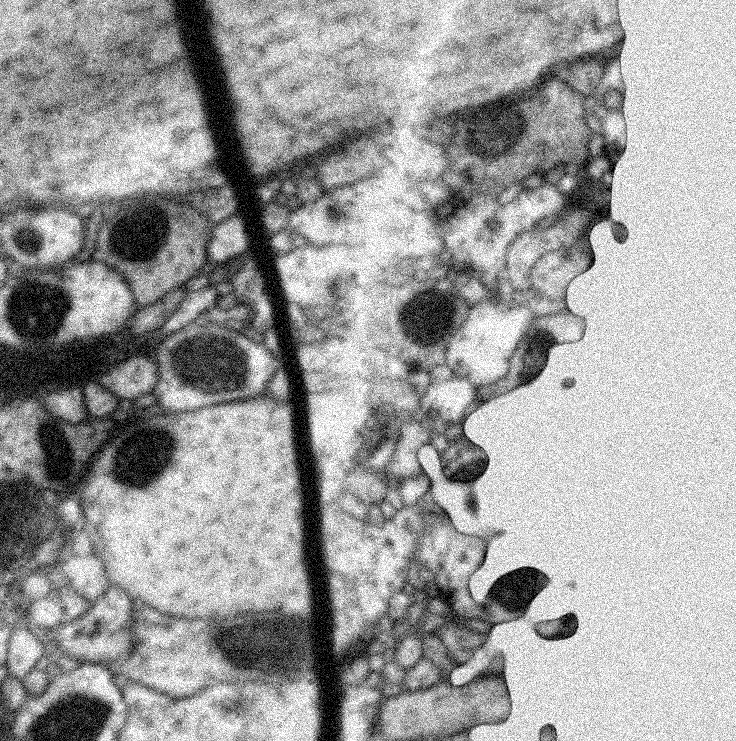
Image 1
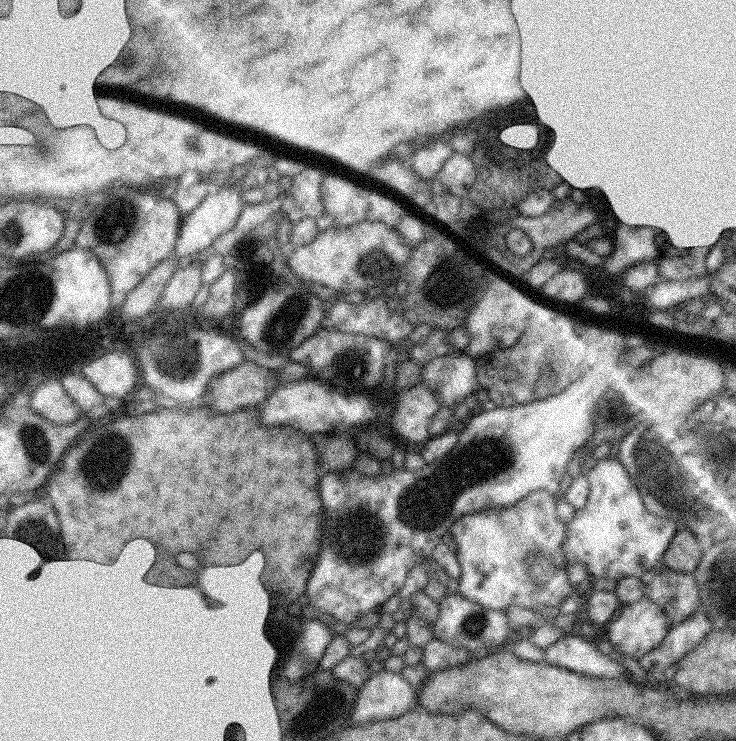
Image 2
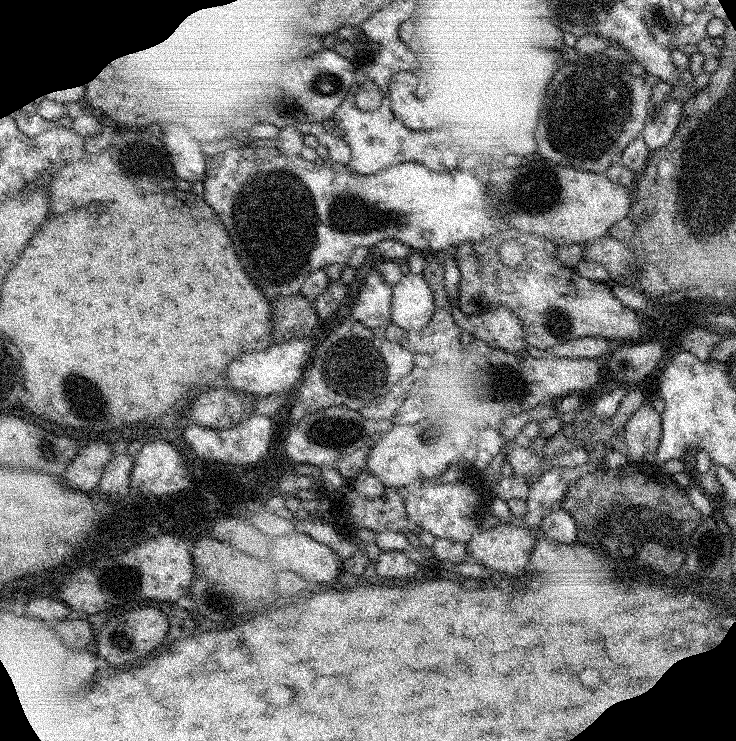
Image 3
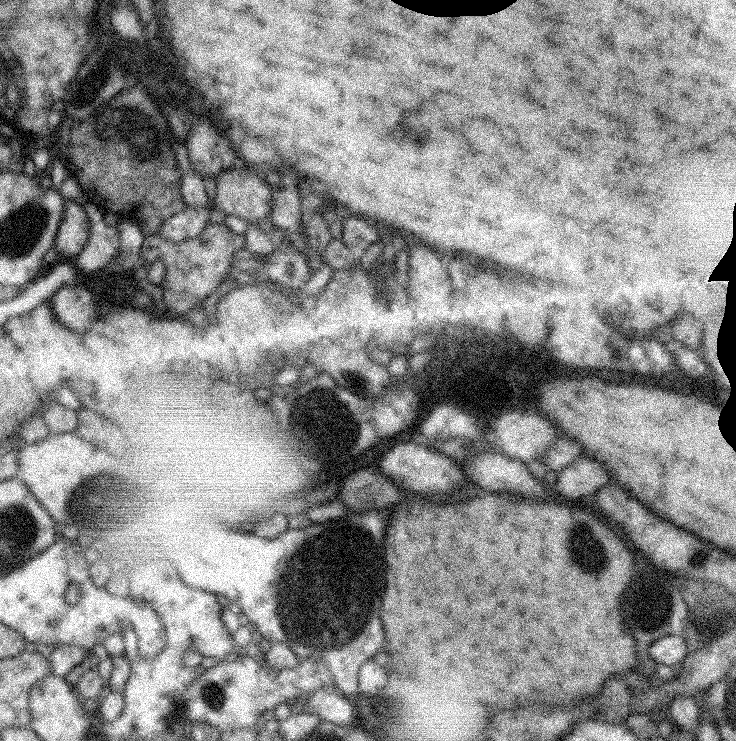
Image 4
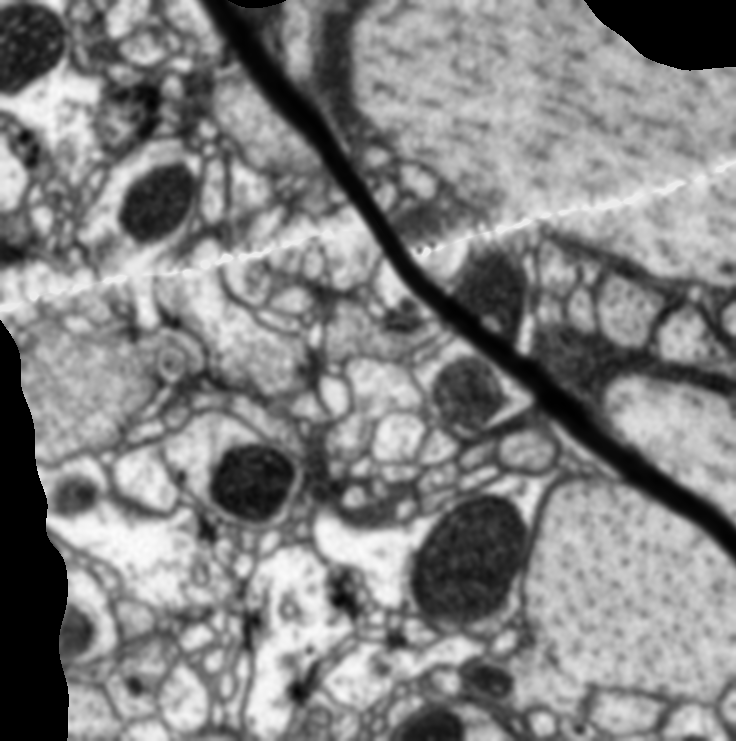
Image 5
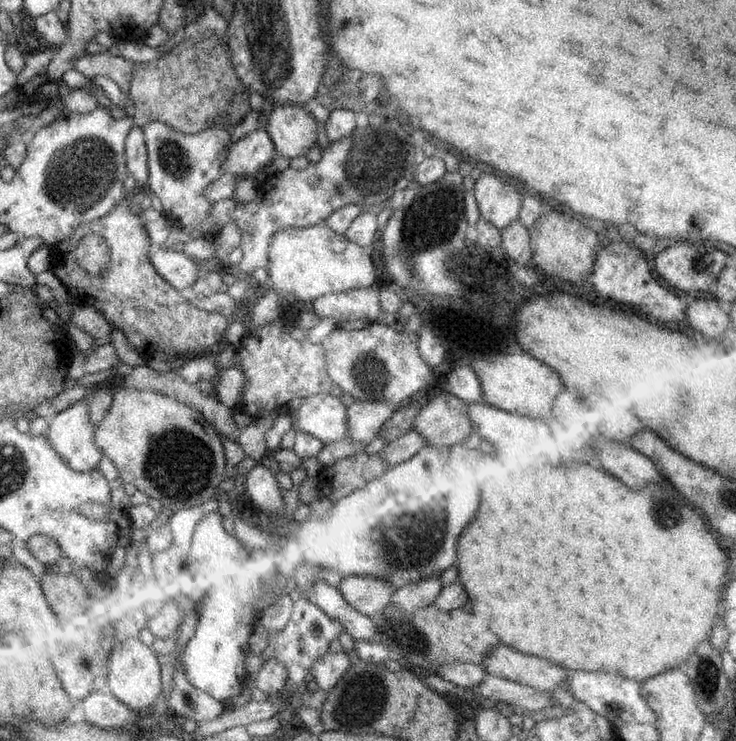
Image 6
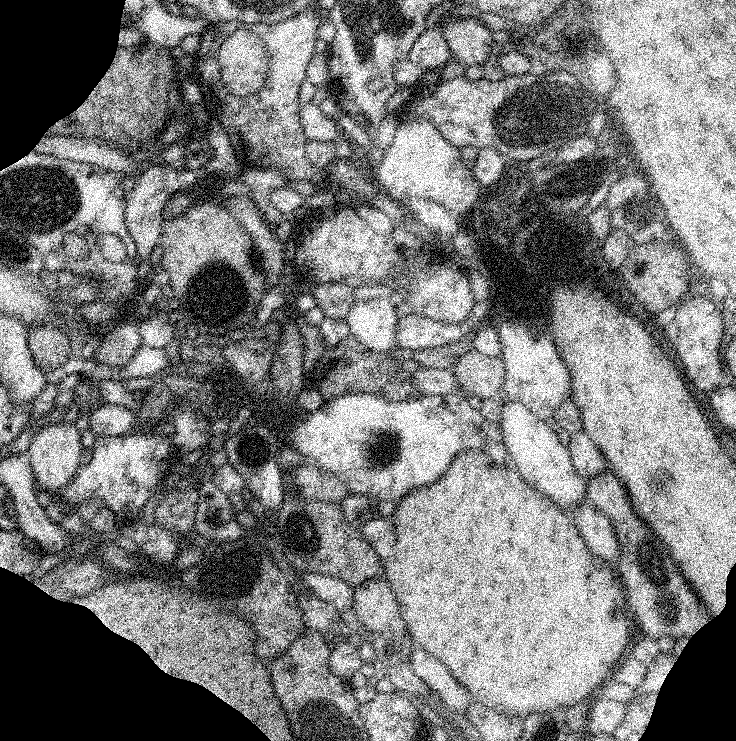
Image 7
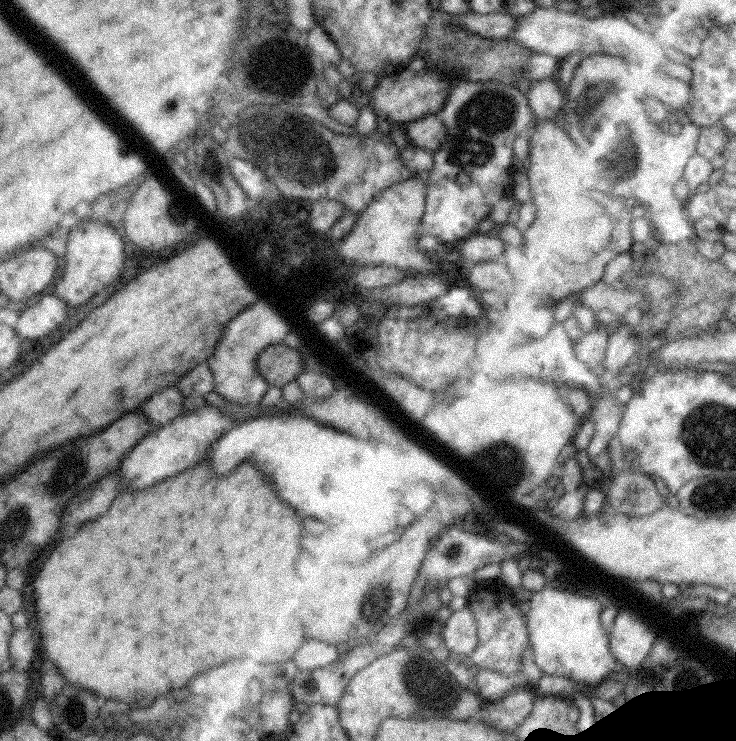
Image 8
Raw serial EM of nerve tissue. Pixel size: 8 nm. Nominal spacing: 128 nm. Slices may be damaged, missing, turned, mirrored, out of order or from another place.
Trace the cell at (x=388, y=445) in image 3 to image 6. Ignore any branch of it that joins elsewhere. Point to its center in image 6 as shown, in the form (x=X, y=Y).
(x=311, y=261)

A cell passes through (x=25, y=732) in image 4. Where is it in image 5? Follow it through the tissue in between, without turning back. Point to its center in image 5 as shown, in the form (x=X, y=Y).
(x=150, y=733)

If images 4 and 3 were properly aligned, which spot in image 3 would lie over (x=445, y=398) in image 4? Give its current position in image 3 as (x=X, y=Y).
(x=261, y=455)

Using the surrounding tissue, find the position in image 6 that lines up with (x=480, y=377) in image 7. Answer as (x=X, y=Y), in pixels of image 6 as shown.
(x=456, y=413)

